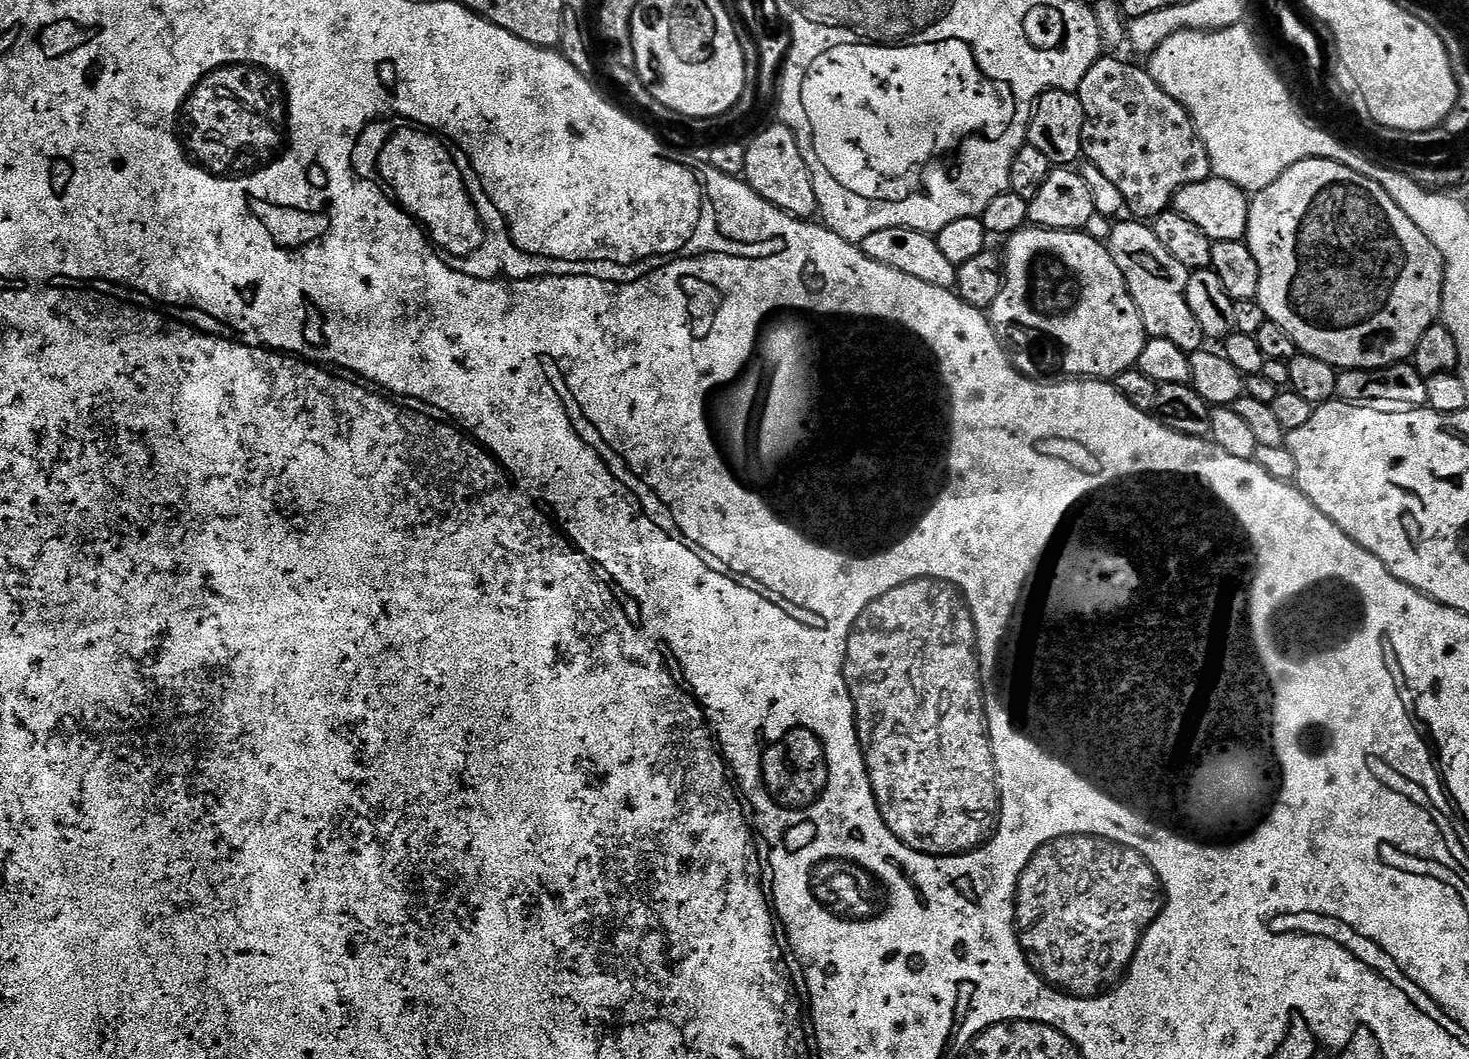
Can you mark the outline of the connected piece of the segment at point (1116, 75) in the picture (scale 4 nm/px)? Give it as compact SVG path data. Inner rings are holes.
M1101 55L1082 78L1078 95L1086 121L1083 155L1122 190L1127 207L1133 208L1137 217L1144 218L1147 212L1149 217L1159 216L1182 186L1213 175L1210 154L1191 114L1166 92L1147 67ZM1152 195L1156 195L1156 201L1148 208L1148 196Z

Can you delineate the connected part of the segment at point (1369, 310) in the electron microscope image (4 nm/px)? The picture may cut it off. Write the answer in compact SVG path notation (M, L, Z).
M1310 159L1298 162L1294 166L1290 166L1290 170L1286 170L1277 178L1273 184L1266 186L1261 192L1255 193L1251 197L1248 206L1248 235L1246 237L1248 248L1254 254L1254 262L1258 262L1258 270L1260 271L1260 285L1258 286L1258 294L1256 299L1259 300L1262 310L1267 319L1278 322L1278 326L1282 326L1282 330L1286 330L1286 334L1290 334L1290 338L1294 338L1297 349L1303 355L1313 356L1314 358L1322 358L1322 362L1326 362L1331 368L1343 370L1346 368L1357 368L1358 370L1374 370L1375 368L1385 368L1391 364L1403 364L1414 354L1414 350L1418 346L1418 341L1422 339L1422 334L1426 334L1426 330L1430 330L1430 326L1437 323L1442 316L1442 305L1444 302L1444 259L1440 251L1426 238L1426 234L1422 234L1422 230L1418 230L1418 226L1414 226L1414 222L1410 222L1407 214L1398 206L1398 202L1394 202L1394 198L1390 198L1390 194L1386 194L1386 190L1378 182L1374 182L1370 178L1366 178L1362 174L1358 174L1354 170L1350 170L1350 166L1340 164L1337 160L1318 160Z

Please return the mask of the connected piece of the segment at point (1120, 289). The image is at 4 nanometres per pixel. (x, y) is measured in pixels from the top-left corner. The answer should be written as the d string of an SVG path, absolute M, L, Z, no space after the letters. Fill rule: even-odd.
M1025 226L1019 232L1013 232L1007 237L1008 249L1002 252L1002 277L1001 292L993 302L991 308L996 311L996 316L1016 316L1016 320L1024 320L1024 324L1032 324L1032 328L1044 328L1044 332L1052 332L1052 336L1060 336L1064 344L1068 344L1068 368L1072 368L1072 378L1091 378L1105 382L1115 381L1118 374L1137 367L1140 355L1146 343L1146 333L1142 314L1138 314L1138 306L1126 286L1123 274L1118 270L1111 252L1103 243L1100 244L1084 230L1071 228L1040 228L1037 226Z

